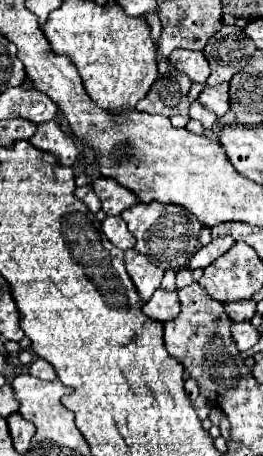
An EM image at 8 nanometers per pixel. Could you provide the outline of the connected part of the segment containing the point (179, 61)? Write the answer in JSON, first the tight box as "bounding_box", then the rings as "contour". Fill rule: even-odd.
{"bounding_box":[170,50,210,82],"contour":[[[176,50],[170,56],[170,64],[178,68],[180,72],[188,74],[194,82],[206,82],[210,76],[210,66],[204,56],[204,52],[194,52],[194,50]]]}

